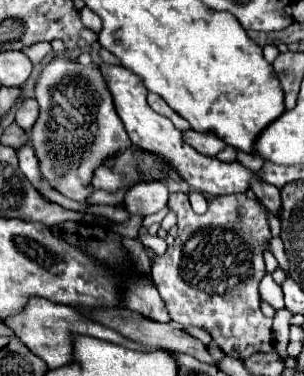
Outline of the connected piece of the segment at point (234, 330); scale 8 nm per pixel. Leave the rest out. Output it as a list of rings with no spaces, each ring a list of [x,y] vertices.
[[[176,192],[170,194],[168,206],[178,214],[178,244],[174,242],[166,254],[154,256],[152,260],[152,278],[168,306],[170,318],[184,326],[196,326],[206,330],[212,340],[224,350],[226,356],[246,360],[254,352],[274,352],[272,346],[272,318],[266,318],[260,310],[258,284],[266,274],[264,268],[264,250],[272,240],[268,226],[268,212],[260,206],[258,200],[246,198],[246,194],[216,196],[208,200],[206,214],[196,214],[188,202],[188,194]]]

